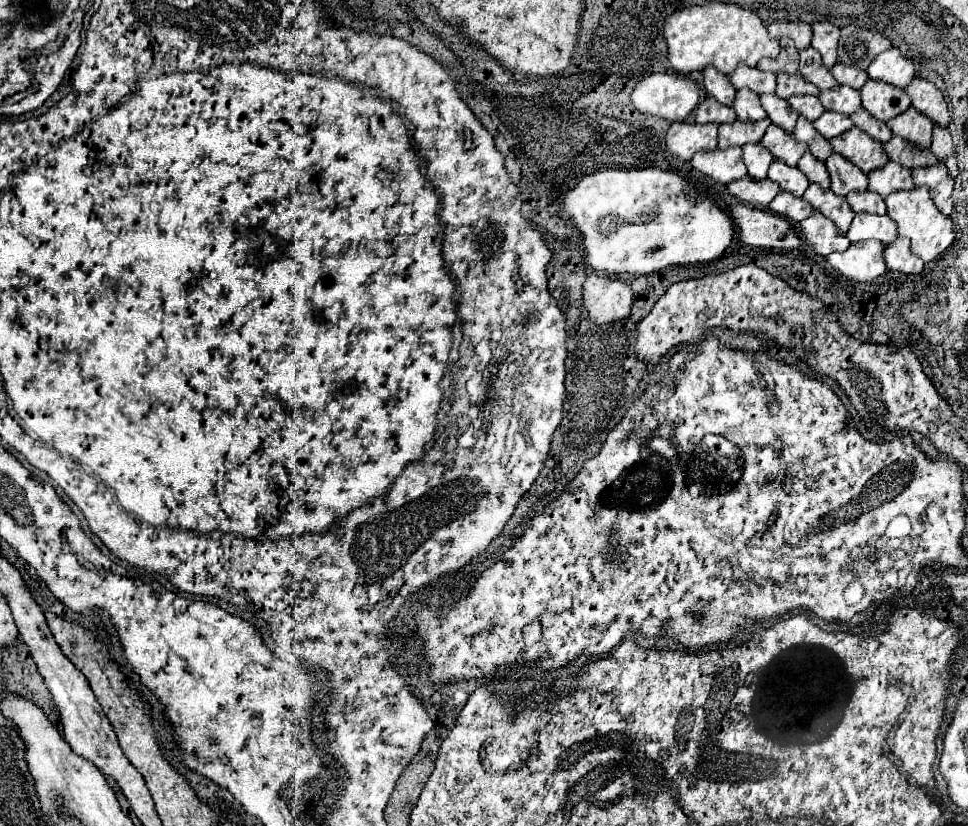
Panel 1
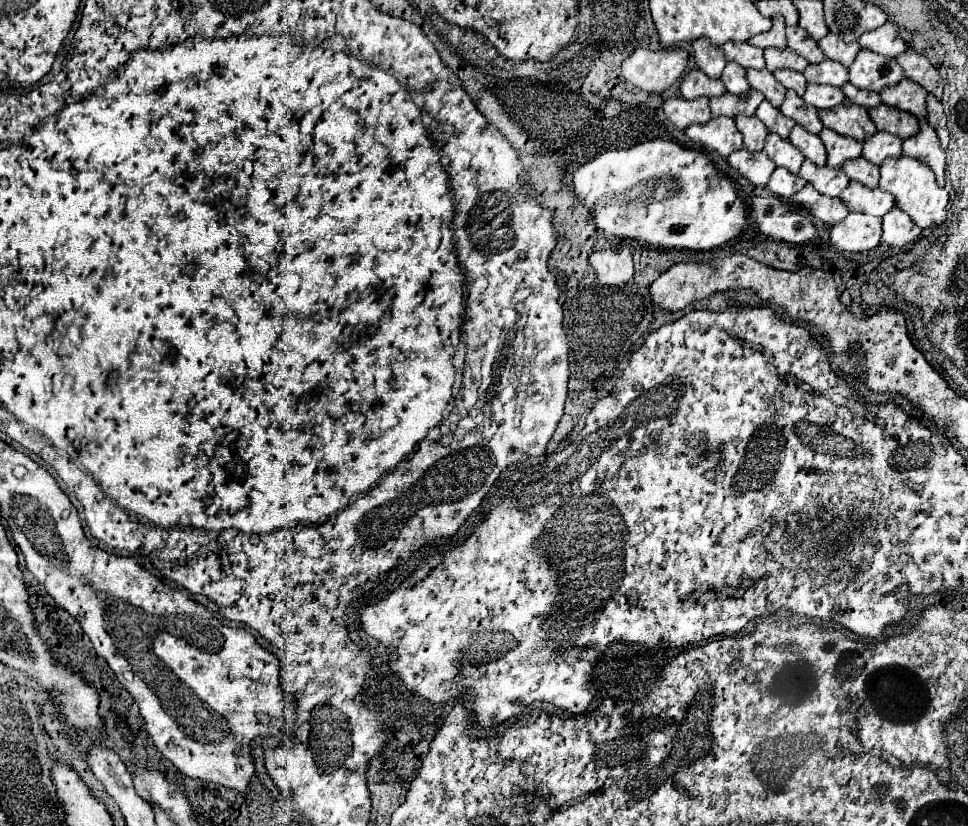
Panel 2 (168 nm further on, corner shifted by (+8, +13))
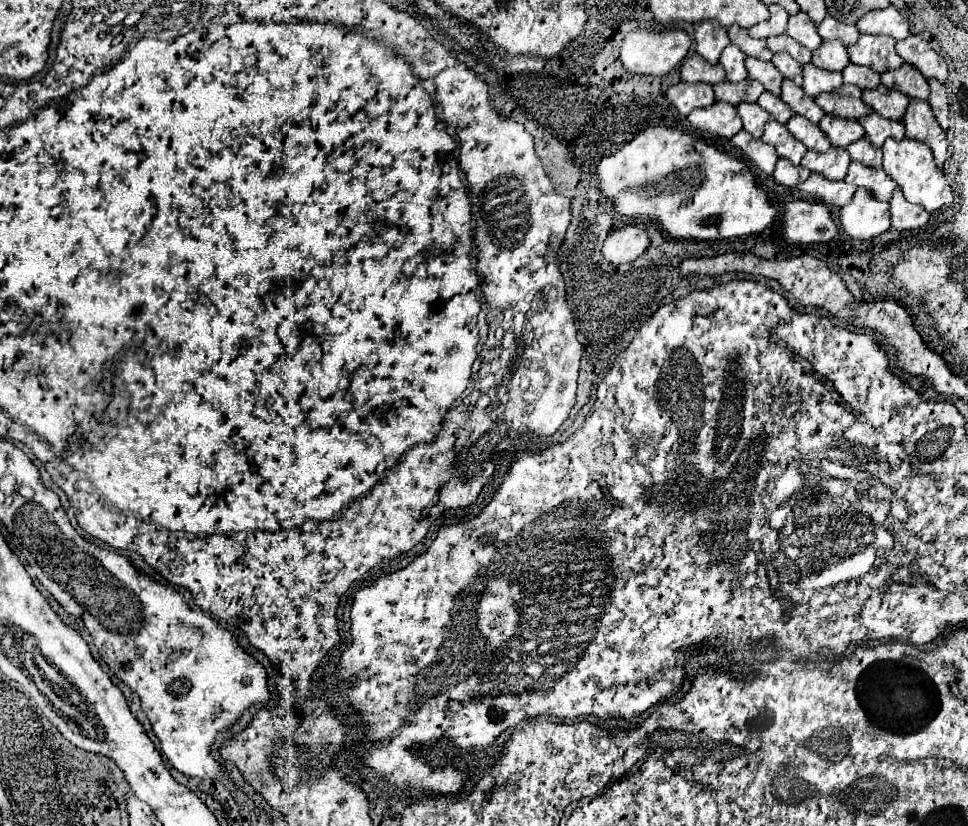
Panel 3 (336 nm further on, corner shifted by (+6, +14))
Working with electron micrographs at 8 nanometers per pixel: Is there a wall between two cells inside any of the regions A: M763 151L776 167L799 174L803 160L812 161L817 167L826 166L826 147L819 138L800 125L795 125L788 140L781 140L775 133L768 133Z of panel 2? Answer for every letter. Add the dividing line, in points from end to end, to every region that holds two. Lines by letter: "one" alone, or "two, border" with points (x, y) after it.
A: two, border (787, 140), (797, 149), (805, 159)

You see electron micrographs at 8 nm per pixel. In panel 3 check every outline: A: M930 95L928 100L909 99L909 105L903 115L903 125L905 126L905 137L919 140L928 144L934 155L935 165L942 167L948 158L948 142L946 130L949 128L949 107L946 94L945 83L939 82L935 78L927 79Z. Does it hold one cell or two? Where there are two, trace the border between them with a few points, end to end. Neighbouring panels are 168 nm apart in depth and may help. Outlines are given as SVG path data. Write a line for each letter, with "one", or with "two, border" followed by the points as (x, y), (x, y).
A: two, border (928, 100), (934, 118), (945, 131)

